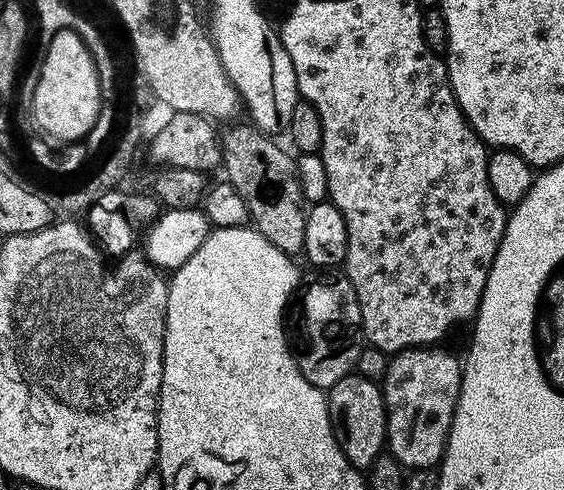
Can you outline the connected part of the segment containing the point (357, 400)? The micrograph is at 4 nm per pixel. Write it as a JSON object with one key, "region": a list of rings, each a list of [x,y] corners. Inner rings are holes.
{"region":[[[359,373],[342,377],[333,387],[327,388],[328,412],[334,437],[342,453],[355,467],[367,469],[382,454],[386,447],[388,430],[386,429],[386,409],[384,392],[375,379],[367,379]]]}

